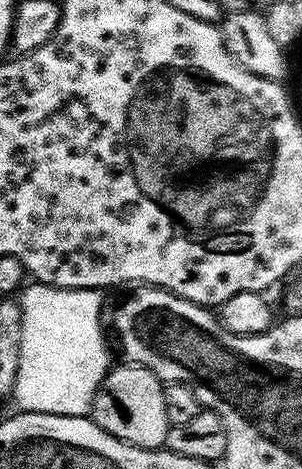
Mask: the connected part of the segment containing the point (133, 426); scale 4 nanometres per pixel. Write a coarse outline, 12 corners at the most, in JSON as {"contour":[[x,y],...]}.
{"contour":[[113,365],[90,403],[110,436],[159,450],[168,435],[165,383]]}

